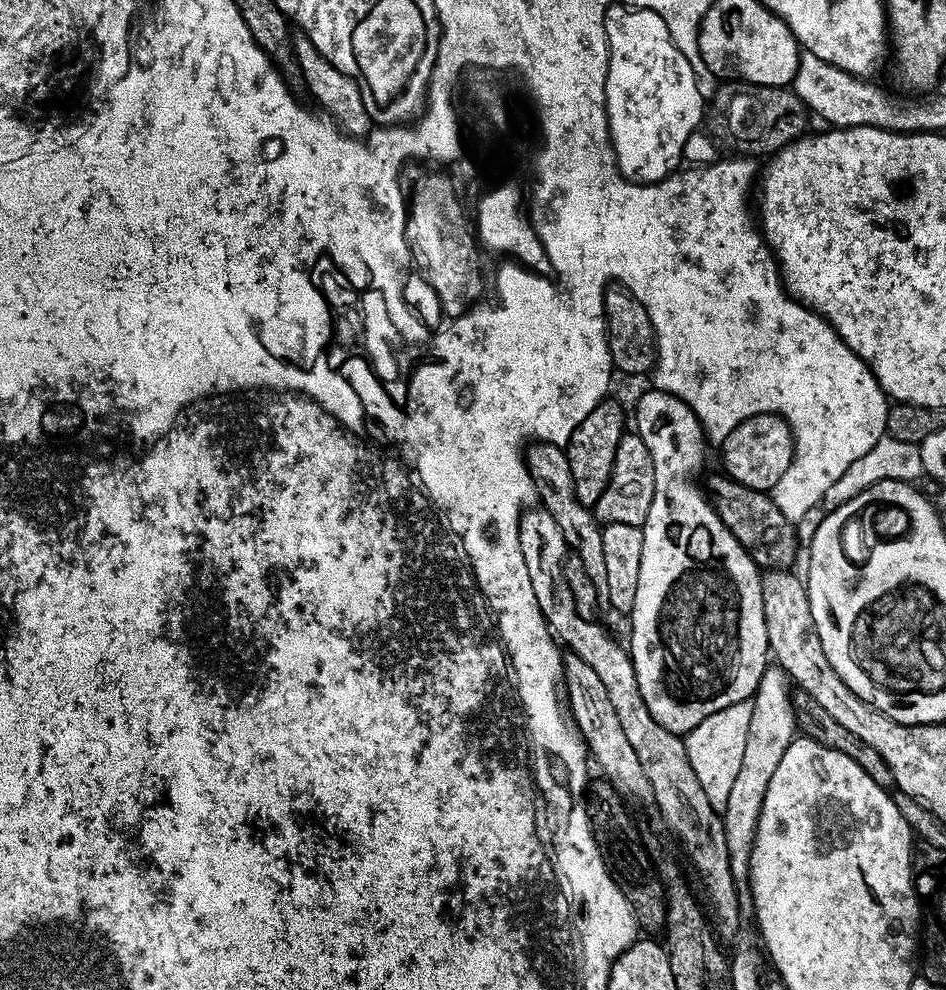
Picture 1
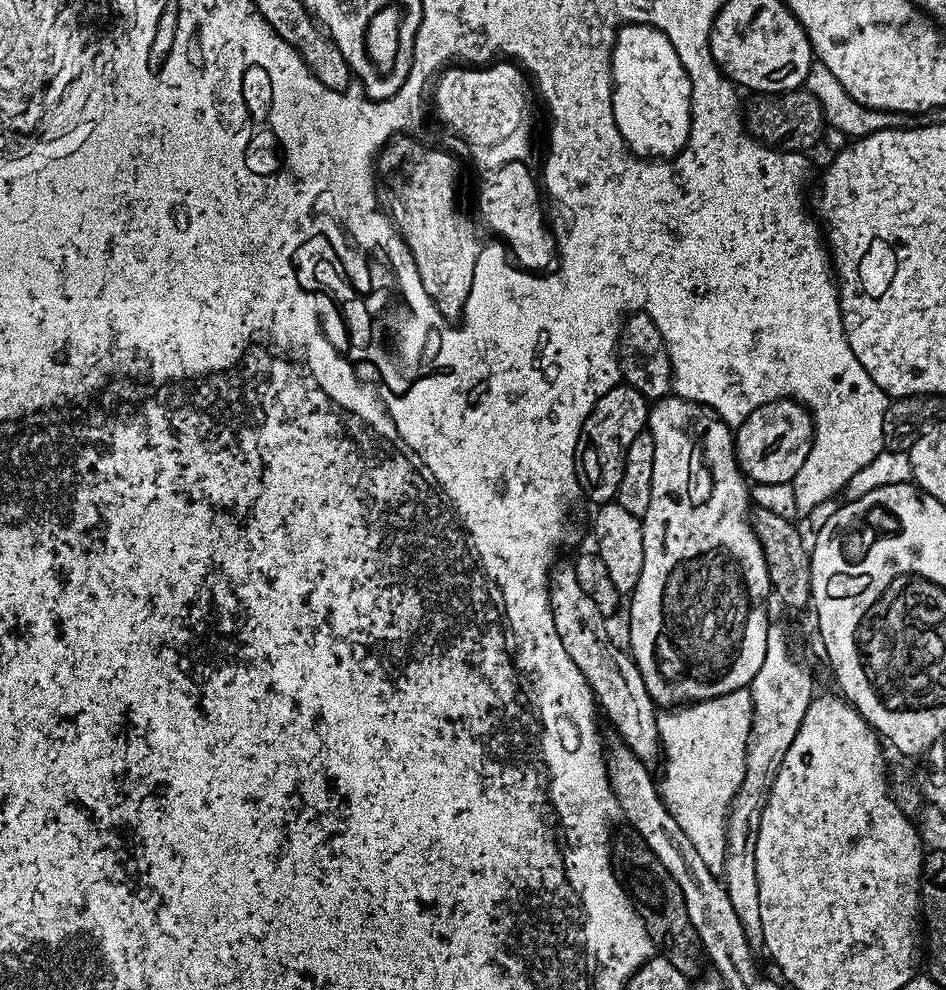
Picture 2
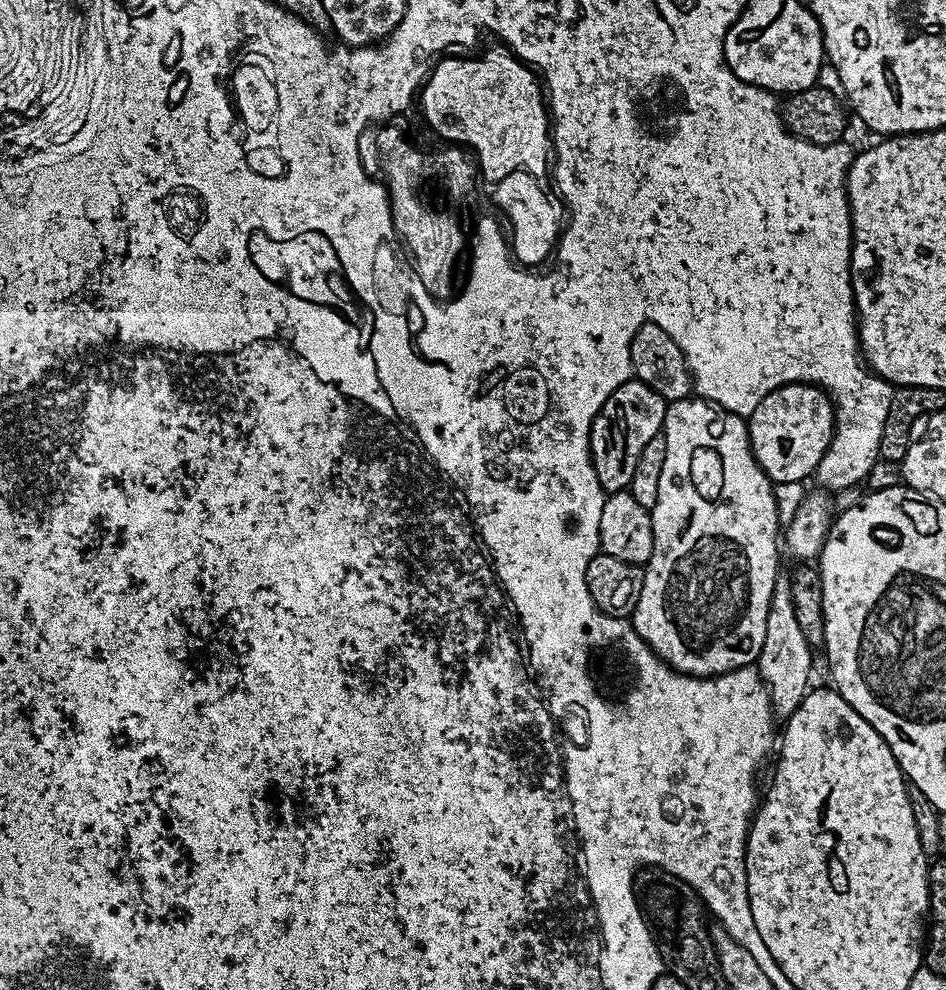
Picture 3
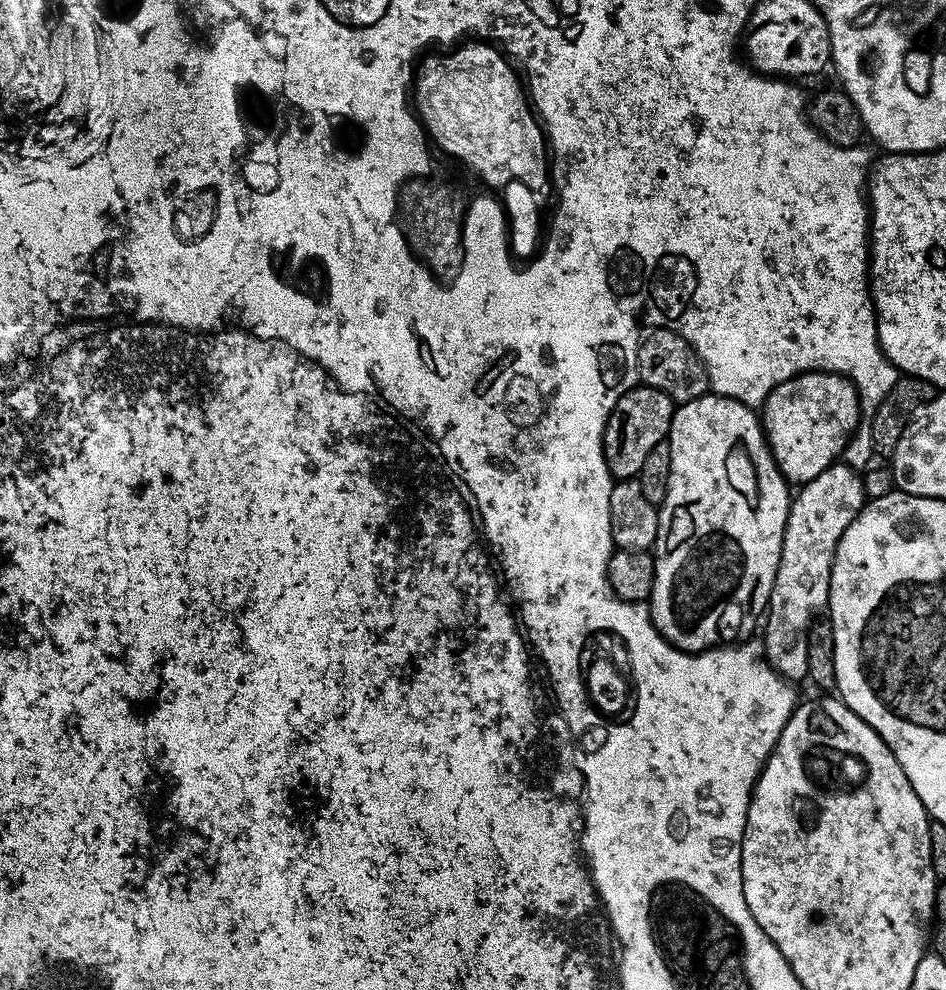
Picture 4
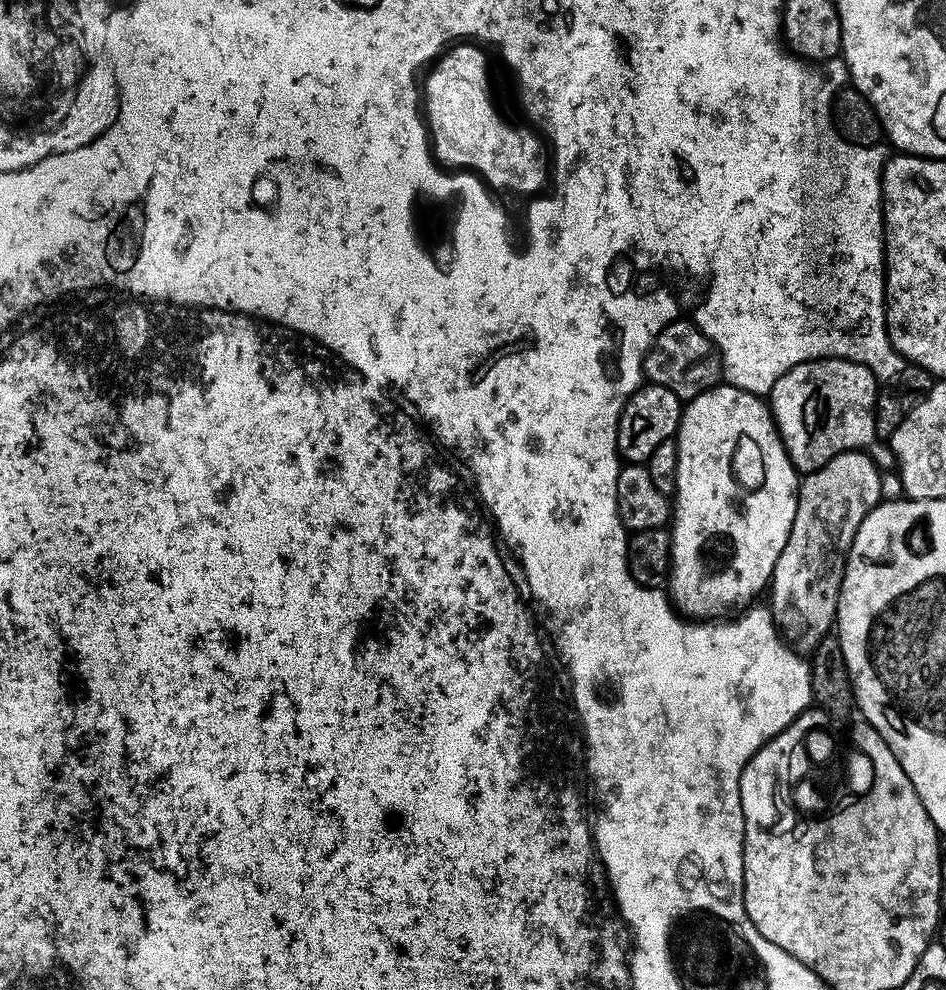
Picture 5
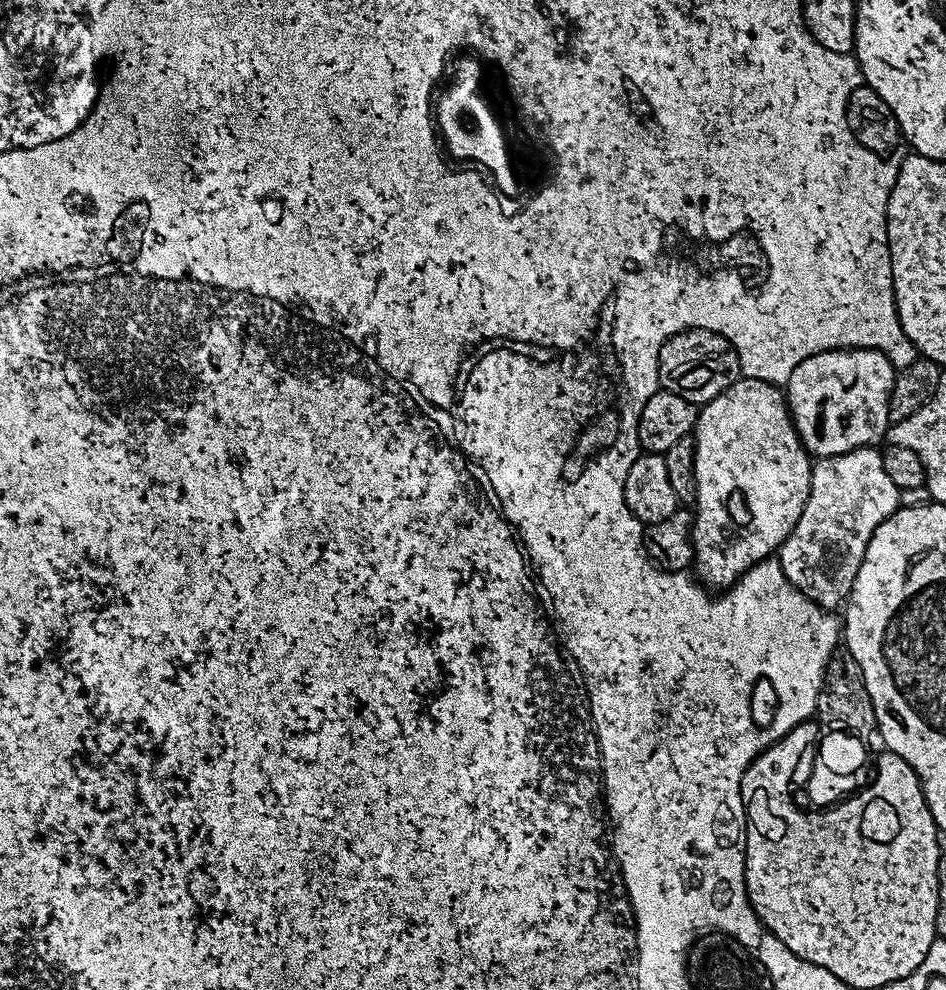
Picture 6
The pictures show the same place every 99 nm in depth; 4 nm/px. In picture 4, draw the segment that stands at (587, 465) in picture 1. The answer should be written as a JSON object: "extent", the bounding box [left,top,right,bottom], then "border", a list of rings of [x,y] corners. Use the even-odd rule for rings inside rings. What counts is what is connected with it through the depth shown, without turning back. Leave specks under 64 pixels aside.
{"extent":[604,386,673,480],"border":[[[637,386],[618,398],[604,427],[604,457],[613,478],[630,480],[639,477],[646,454],[666,439],[672,425],[673,411],[672,399],[662,394],[662,390]]]}

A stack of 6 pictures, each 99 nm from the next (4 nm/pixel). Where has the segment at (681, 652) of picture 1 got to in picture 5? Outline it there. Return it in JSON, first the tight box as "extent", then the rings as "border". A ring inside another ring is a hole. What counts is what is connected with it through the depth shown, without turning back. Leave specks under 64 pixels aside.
{"extent":[666,382,801,622],"border":[[[721,382],[710,390],[698,394],[693,400],[683,405],[680,413],[680,424],[675,434],[676,449],[678,450],[678,474],[676,475],[676,491],[674,503],[670,508],[670,535],[672,537],[672,563],[668,570],[666,591],[679,615],[691,618],[697,622],[724,618],[729,615],[731,608],[739,609],[748,606],[760,591],[769,587],[774,566],[778,562],[778,554],[782,554],[782,546],[786,546],[786,538],[790,538],[790,526],[794,526],[796,513],[796,498],[800,491],[801,477],[784,449],[784,443],[776,433],[776,423],[772,417],[771,407],[761,397],[750,394],[738,386]]]}

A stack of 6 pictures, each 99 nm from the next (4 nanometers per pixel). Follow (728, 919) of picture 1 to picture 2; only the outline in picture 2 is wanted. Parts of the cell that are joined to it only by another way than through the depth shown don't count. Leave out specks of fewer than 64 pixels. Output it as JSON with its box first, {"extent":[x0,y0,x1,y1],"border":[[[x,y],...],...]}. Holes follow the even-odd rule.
{"extent":[548,561,662,766],"border":[[[571,561],[557,562],[552,565],[548,577],[548,605],[554,614],[554,630],[566,646],[566,654],[570,654],[570,662],[578,666],[578,670],[592,687],[593,697],[610,723],[616,727],[621,736],[623,747],[634,753],[646,766],[659,761],[662,756],[660,731],[658,730],[658,705],[652,701],[646,686],[642,682],[642,674],[635,660],[623,647],[612,641],[608,633],[609,621],[594,606],[593,600],[586,595],[586,590],[578,586],[576,565]]]}

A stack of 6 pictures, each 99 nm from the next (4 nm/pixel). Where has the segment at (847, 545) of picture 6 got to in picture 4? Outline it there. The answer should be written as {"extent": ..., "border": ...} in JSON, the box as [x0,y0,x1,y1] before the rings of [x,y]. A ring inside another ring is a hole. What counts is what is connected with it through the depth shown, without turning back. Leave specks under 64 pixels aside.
{"extent":[762,462,866,682],"border":[[[837,462],[822,470],[818,478],[802,485],[797,491],[800,493],[791,497],[782,554],[768,599],[766,619],[762,624],[766,658],[772,669],[789,682],[803,681],[807,677],[808,628],[813,619],[828,607],[832,563],[838,542],[846,526],[850,526],[857,514],[864,511],[866,495],[864,496],[864,484],[860,481],[860,476],[857,469]]]}

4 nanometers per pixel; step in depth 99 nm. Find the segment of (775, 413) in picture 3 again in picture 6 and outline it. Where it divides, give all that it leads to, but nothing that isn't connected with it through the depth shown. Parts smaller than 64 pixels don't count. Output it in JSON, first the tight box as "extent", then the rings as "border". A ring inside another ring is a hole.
{"extent":[786,348,897,457],"border":[[[836,348],[832,352],[814,354],[806,358],[806,362],[798,362],[786,385],[786,399],[788,415],[809,457],[837,456],[853,452],[856,448],[879,445],[879,440],[890,428],[888,403],[896,374],[897,369],[892,367],[888,356],[873,348]]]}

